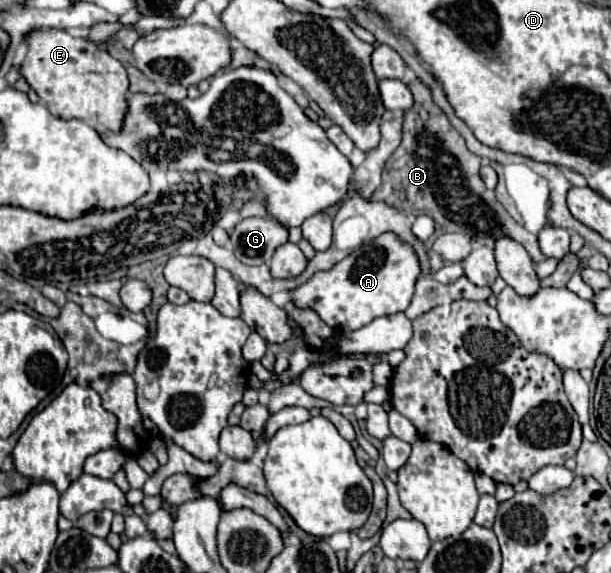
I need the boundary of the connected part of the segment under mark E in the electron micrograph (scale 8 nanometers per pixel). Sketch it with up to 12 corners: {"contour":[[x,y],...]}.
{"contour":[[62,29],[26,33],[20,73],[56,117],[120,129],[118,59]]}

